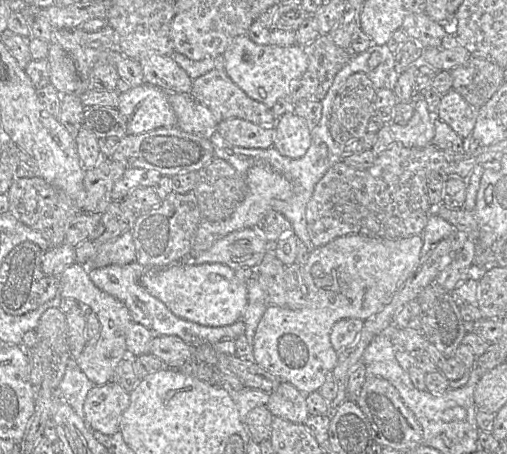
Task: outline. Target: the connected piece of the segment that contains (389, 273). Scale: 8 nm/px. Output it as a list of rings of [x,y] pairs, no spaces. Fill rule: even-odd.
[[[346,235],[339,237],[329,244],[316,248],[315,251],[310,253],[307,262],[302,266],[302,273],[304,276],[305,284],[308,290],[308,306],[304,311],[297,311],[291,308],[289,305],[270,304],[268,309],[262,315],[253,337],[254,359],[266,367],[282,381],[288,382],[301,390],[306,395],[321,392],[325,385],[326,377],[331,370],[335,370],[335,366],[339,360],[338,350],[333,346],[331,340],[332,329],[337,322],[345,318],[357,318],[362,320],[368,320],[372,318],[390,299],[392,299],[407,283],[411,275],[417,269],[424,254],[424,238],[422,235],[411,235],[401,239],[377,239],[366,238],[357,235]]]

